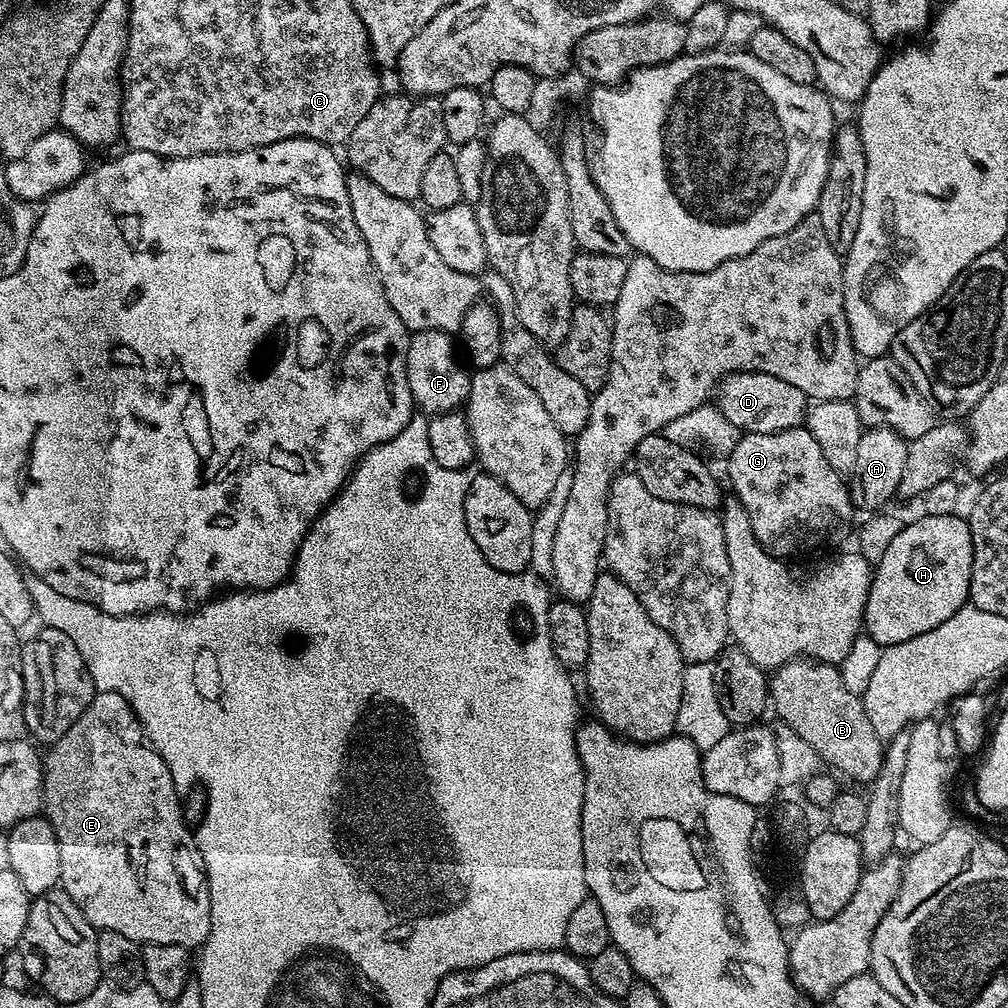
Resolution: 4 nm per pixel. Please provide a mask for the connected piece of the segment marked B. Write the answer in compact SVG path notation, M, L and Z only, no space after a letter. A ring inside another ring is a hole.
M797 658L775 669L770 676L770 704L774 712L776 708L777 714L780 715L779 719L792 727L799 738L805 739L817 751L827 767L837 768L832 770L841 777L849 776L850 779L867 785L879 776L880 769L884 766L885 741L881 740L874 726L870 726L863 699L857 693L851 692L846 682L842 682L837 665L826 664L815 658Z

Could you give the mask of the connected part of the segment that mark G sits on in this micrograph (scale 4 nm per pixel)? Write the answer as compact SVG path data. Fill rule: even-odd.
M807 427L791 428L774 434L745 432L741 435L738 444L734 446L733 452L726 457L726 463L728 463L728 480L732 483L731 495L742 502L742 506L750 518L750 530L754 530L754 538L758 538L761 546L767 552L771 552L773 556L777 558L796 556L799 552L808 552L811 548L822 547L823 544L836 544L847 534L848 527L852 524L852 512L854 513L849 485L846 483L845 477L836 472L834 466L830 466L830 462L826 462L826 454L822 454L822 449L818 447L818 442L814 442L814 438L808 433Z

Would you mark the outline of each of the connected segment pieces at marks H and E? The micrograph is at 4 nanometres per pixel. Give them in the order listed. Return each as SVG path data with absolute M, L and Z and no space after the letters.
M924 514L921 517L921 520L916 520L913 524L908 522L903 525L901 532L895 535L890 546L886 546L886 554L882 560L874 565L862 628L870 638L874 638L874 642L882 646L918 638L918 634L926 634L926 630L942 626L946 618L954 618L954 614L958 614L958 610L969 603L968 587L974 566L974 546L967 519L960 514L950 516Z
M96 692L90 706L82 710L82 714L70 726L70 730L66 730L66 734L62 734L62 738L58 738L55 744L47 749L47 752L42 760L44 769L42 812L52 824L54 834L58 838L58 858L62 862L59 887L71 898L74 906L82 910L86 922L90 922L92 927L100 932L122 934L141 946L161 944L189 950L196 950L203 946L210 934L208 876L204 873L204 863L200 860L200 851L196 848L193 833L184 825L184 812L180 809L181 793L176 787L166 762L162 762L162 758L152 749L152 745L145 741L144 728L138 722L130 702L126 702L122 694Z

